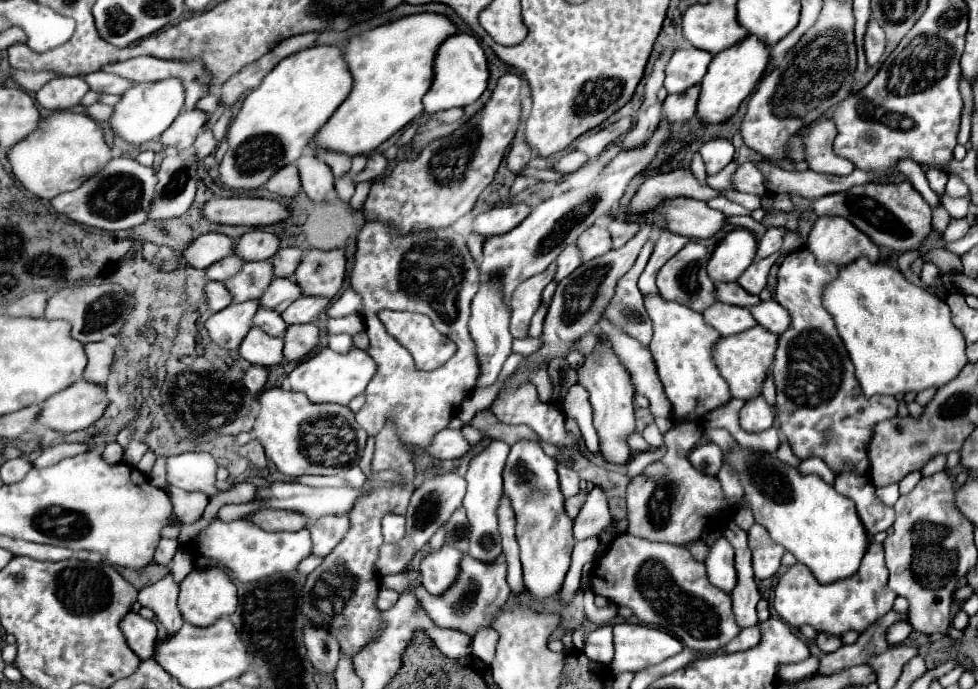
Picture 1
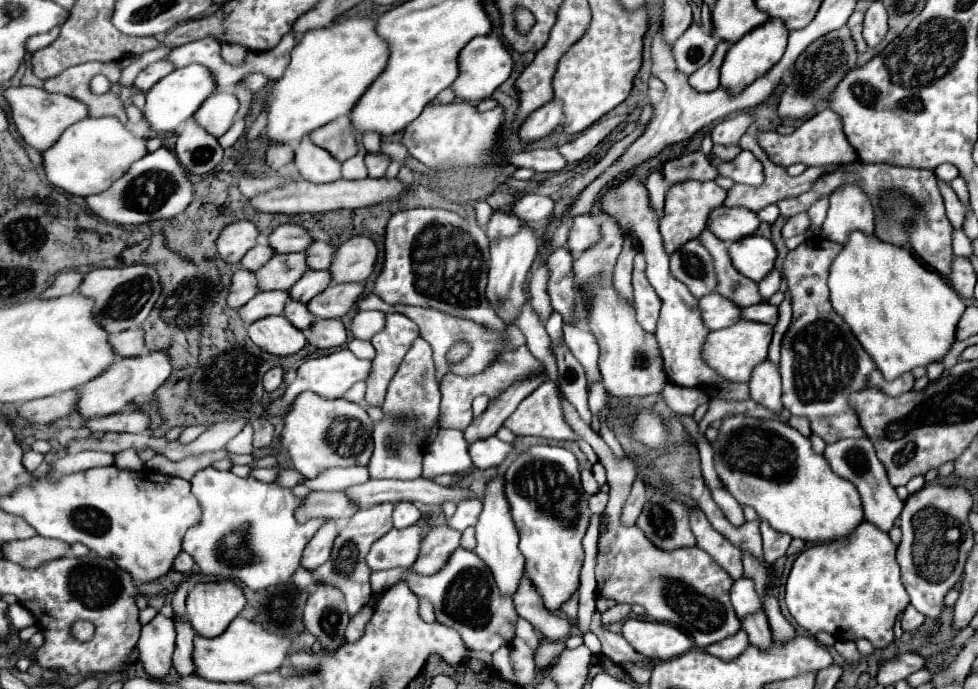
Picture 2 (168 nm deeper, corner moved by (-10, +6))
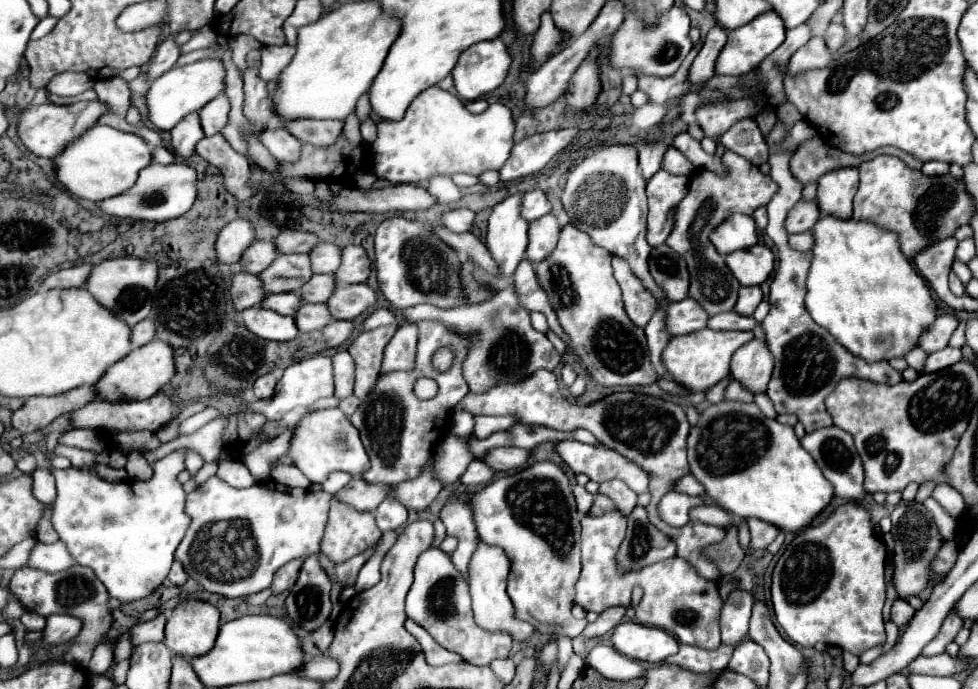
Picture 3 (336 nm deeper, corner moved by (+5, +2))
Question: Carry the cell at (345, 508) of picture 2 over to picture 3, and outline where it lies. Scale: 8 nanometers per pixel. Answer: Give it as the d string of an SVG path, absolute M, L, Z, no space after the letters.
M352 479L336 497L360 511L374 511L386 499L384 489L390 489L390 485L368 485L364 479Z

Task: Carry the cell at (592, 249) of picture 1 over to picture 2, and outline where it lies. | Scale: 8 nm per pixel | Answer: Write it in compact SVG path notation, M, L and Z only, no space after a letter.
M591 215L577 217L567 241L571 253L583 253L583 249L595 245L595 241L599 241L599 223Z

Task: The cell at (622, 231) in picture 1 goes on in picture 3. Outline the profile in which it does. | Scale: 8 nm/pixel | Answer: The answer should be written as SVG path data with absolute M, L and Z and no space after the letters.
M562 225L552 255L536 263L540 287L548 293L558 321L592 379L604 387L646 387L658 375L650 363L644 329L636 327L622 305L620 287L612 275L612 253L598 247L574 225Z

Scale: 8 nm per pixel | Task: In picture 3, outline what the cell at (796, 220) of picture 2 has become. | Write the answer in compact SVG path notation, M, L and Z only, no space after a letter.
M800 199L788 213L786 217L786 231L788 233L804 233L808 229L814 227L814 223L820 219L820 209L816 199L812 201L804 201Z

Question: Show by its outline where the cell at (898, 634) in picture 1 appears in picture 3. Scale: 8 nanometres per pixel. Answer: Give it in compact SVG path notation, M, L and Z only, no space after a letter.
M898 599L894 605L892 605L892 613L890 613L890 619L892 623L896 623L898 627L900 625L906 625L912 617L914 617L914 609L910 607L910 603L906 603L904 599Z

